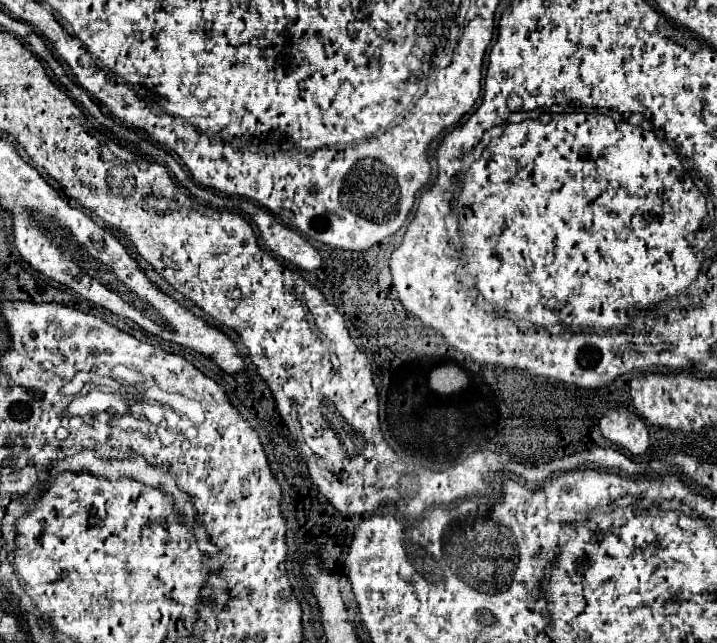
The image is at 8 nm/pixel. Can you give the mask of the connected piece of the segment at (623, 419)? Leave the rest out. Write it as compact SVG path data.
M626 409L606 411L606 415L600 419L600 431L606 439L628 451L632 457L640 457L648 451L650 439L646 425L638 415Z

